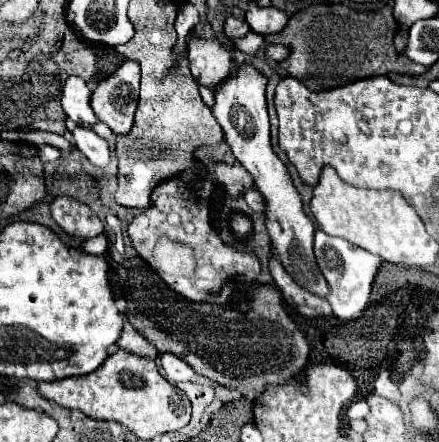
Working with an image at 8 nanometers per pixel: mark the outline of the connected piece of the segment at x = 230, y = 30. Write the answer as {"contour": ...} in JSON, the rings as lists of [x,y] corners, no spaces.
{"contour":[[[226,18],[226,22],[224,22],[224,34],[226,34],[230,40],[242,38],[242,36],[246,36],[248,32],[250,32],[250,26],[248,26],[246,20],[242,20],[242,18]]]}

